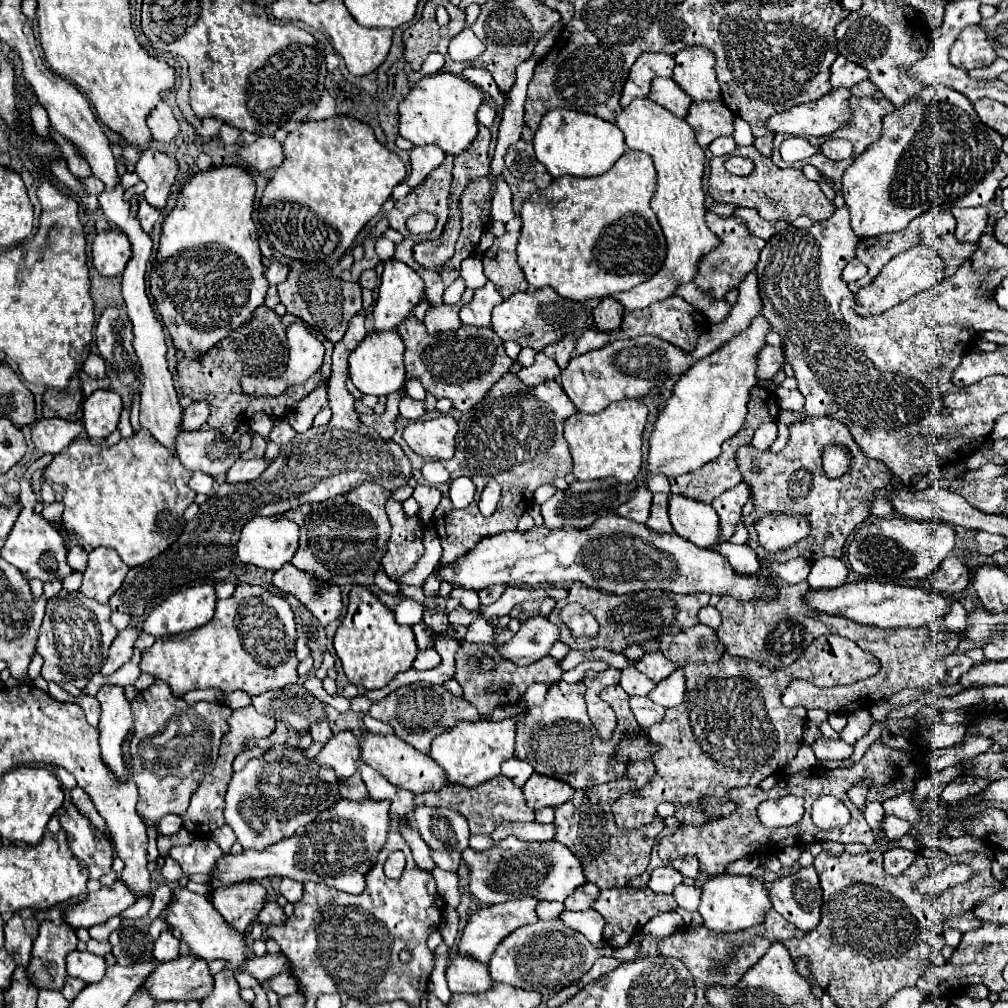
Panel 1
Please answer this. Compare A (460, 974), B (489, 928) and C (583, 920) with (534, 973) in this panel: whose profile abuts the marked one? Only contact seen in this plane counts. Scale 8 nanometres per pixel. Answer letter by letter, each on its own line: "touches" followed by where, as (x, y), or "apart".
A: touches (489, 974)
B: touches (507, 935)
C: touches (578, 931)

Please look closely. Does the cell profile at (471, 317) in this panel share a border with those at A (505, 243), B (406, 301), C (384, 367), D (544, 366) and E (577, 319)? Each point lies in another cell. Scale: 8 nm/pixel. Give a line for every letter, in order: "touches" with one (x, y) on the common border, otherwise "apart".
A: touches (495, 288)
B: apart
C: apart
D: apart
E: touches (491, 312)

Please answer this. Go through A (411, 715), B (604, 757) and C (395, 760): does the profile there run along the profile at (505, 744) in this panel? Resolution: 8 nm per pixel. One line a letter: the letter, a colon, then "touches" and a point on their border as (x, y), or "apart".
A: touches (450, 729)
B: touches (514, 736)
C: touches (440, 766)

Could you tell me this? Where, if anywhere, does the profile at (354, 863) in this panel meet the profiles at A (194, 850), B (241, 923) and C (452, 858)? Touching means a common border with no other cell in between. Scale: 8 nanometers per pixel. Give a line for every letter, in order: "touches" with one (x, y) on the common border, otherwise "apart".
A: touches (217, 862)
B: touches (234, 883)
C: apart

